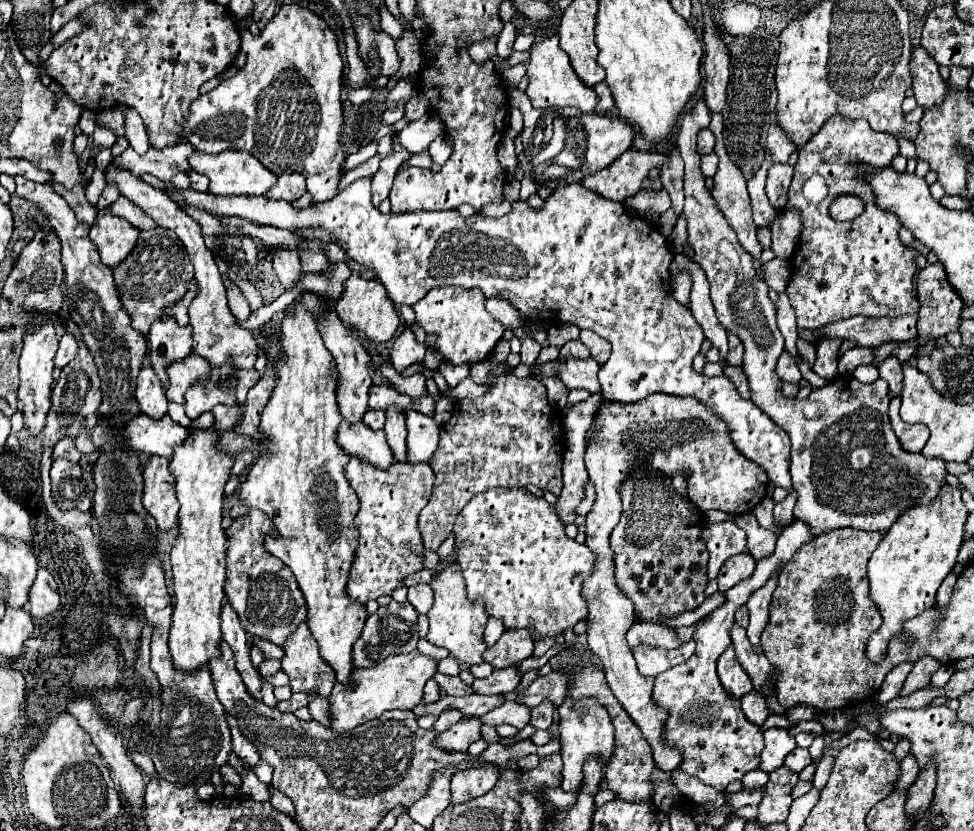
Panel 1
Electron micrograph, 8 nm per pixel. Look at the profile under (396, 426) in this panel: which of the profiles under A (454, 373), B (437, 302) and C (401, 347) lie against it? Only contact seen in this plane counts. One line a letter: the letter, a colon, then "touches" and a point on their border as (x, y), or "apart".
A: apart
B: apart
C: apart

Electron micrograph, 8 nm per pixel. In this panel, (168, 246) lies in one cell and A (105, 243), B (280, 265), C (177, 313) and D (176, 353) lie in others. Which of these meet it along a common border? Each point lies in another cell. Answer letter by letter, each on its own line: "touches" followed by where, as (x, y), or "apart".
A: touches (130, 253)
B: apart
C: touches (176, 299)
D: touches (152, 325)

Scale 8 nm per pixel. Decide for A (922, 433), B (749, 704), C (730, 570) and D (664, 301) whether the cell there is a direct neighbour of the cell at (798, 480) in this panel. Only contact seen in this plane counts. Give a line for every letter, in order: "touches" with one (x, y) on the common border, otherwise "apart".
A: touches (896, 433)
B: apart
C: apart
D: touches (787, 435)

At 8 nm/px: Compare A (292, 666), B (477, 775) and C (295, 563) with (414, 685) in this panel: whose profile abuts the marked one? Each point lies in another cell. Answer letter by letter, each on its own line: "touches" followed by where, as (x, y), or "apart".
A: touches (331, 689)
B: apart
C: touches (348, 678)

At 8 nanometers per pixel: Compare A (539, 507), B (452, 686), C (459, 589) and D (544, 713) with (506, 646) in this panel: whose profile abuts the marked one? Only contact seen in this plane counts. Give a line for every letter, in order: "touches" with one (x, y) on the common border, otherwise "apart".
A: touches (522, 629)
B: apart
C: touches (482, 654)
D: apart

